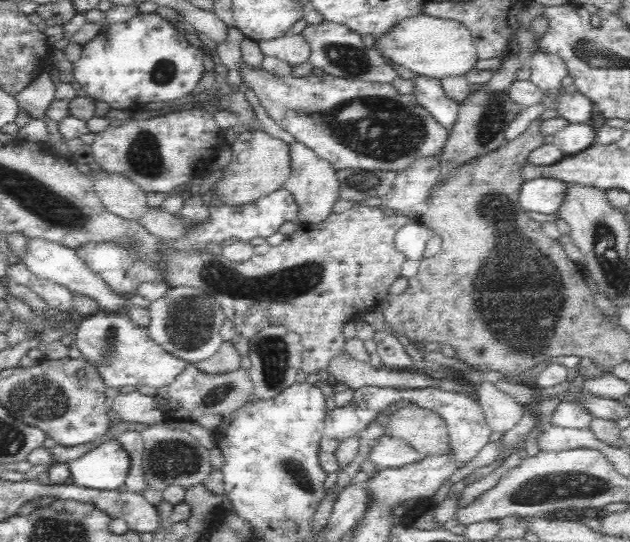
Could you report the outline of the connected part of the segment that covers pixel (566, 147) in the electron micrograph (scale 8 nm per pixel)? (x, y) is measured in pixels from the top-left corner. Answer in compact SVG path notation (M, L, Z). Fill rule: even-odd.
M589 122L569 123L553 135L551 144L563 151L565 156L571 156L589 148L595 141L596 131Z

